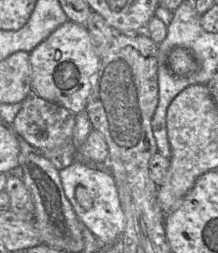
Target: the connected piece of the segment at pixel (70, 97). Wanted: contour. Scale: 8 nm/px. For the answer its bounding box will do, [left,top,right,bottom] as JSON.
[29,20,100,113]

